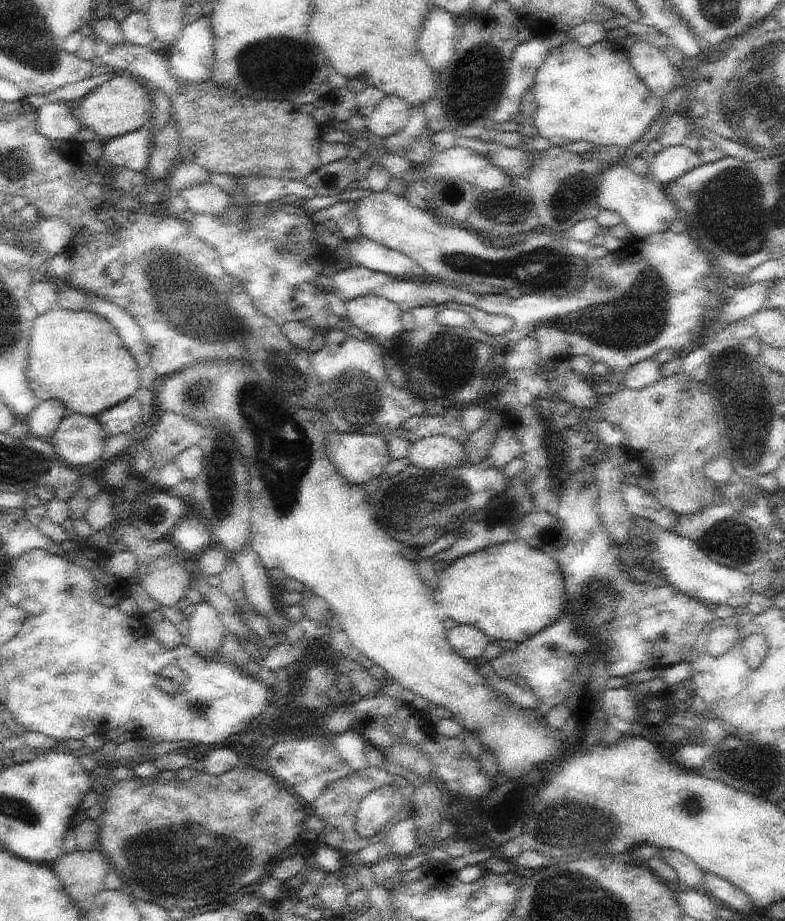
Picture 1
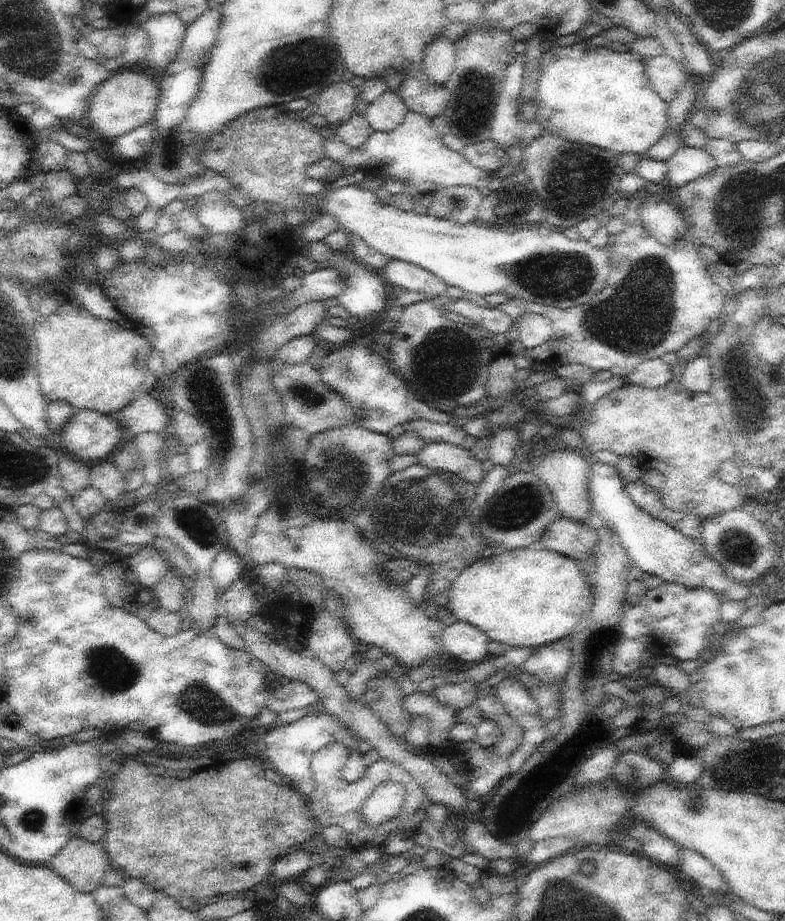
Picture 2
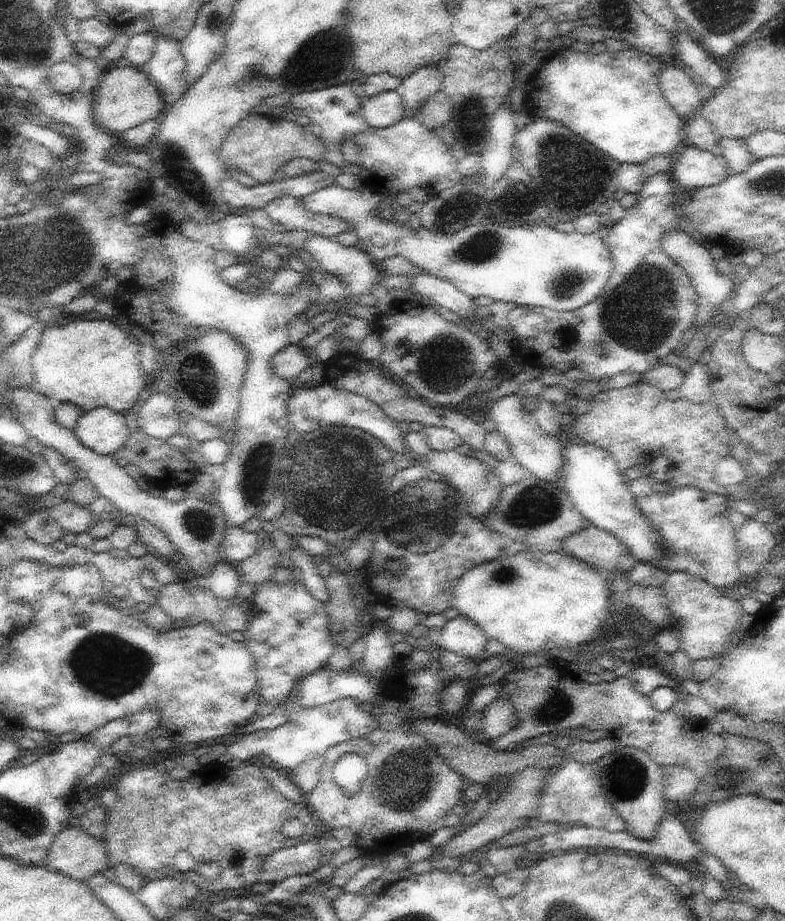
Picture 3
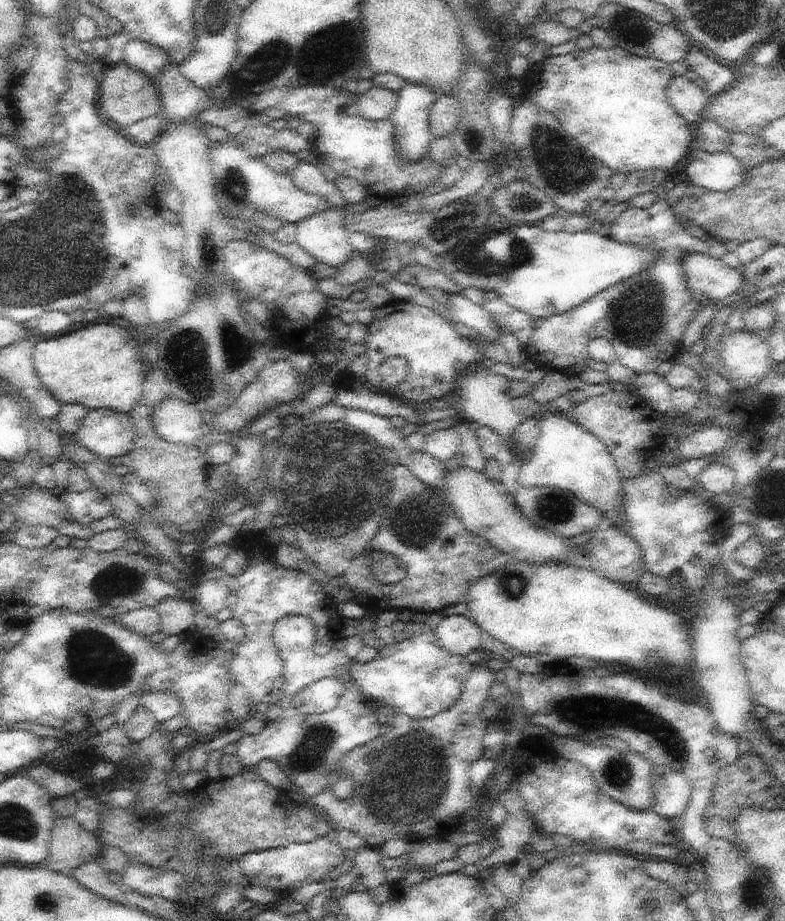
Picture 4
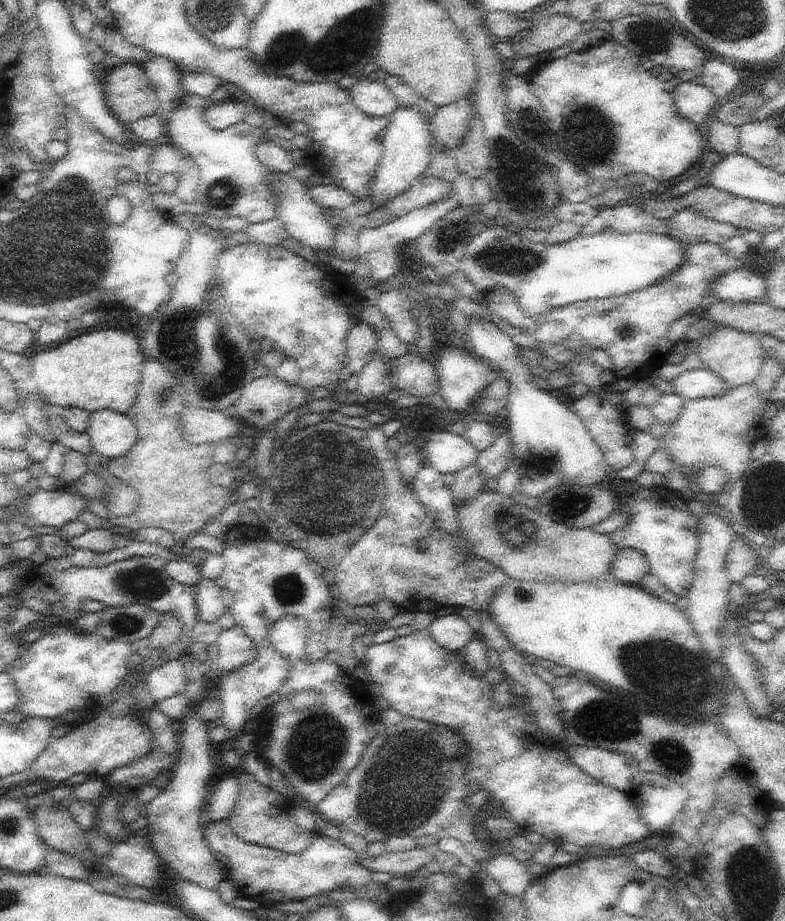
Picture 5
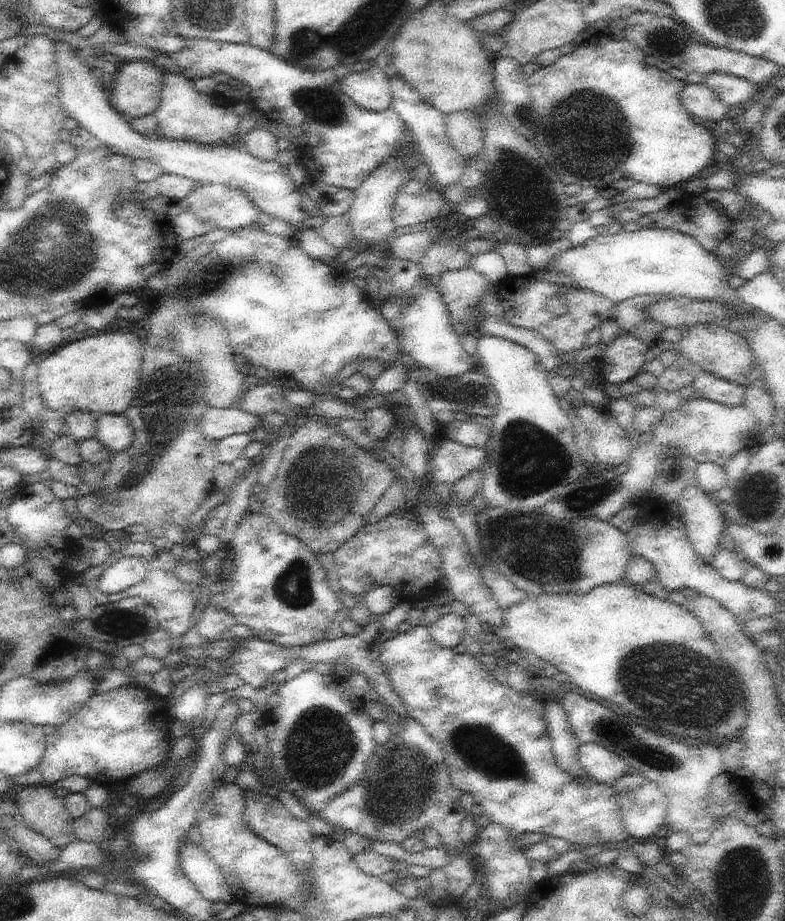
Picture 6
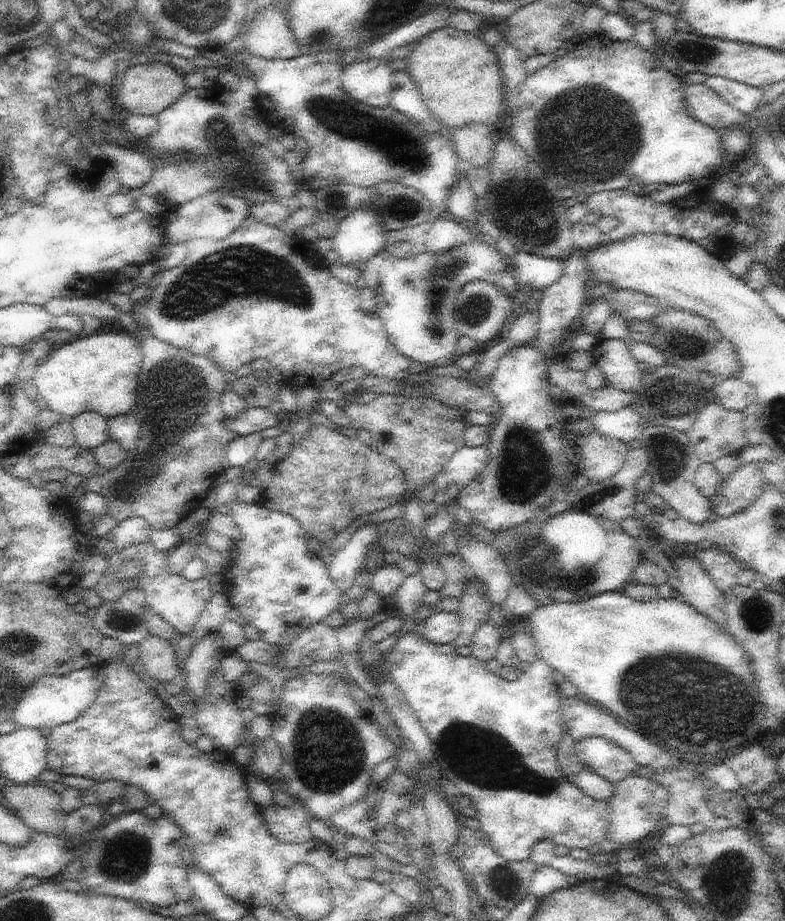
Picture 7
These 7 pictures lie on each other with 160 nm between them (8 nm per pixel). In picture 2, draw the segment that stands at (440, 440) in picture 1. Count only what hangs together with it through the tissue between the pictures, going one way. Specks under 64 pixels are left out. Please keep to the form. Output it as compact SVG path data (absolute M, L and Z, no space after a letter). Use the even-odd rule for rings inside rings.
M447 442L428 443L417 454L417 459L417 463L422 466L449 475L457 474L477 487L486 475L482 472L481 462L470 449L464 449L462 445Z

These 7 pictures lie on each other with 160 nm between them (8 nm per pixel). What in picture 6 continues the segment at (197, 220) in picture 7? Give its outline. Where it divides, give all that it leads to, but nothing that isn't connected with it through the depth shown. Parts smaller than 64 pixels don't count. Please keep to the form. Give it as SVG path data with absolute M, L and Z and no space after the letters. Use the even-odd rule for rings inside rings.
M204 182L188 196L192 213L214 229L237 230L259 222L260 208L238 188Z

